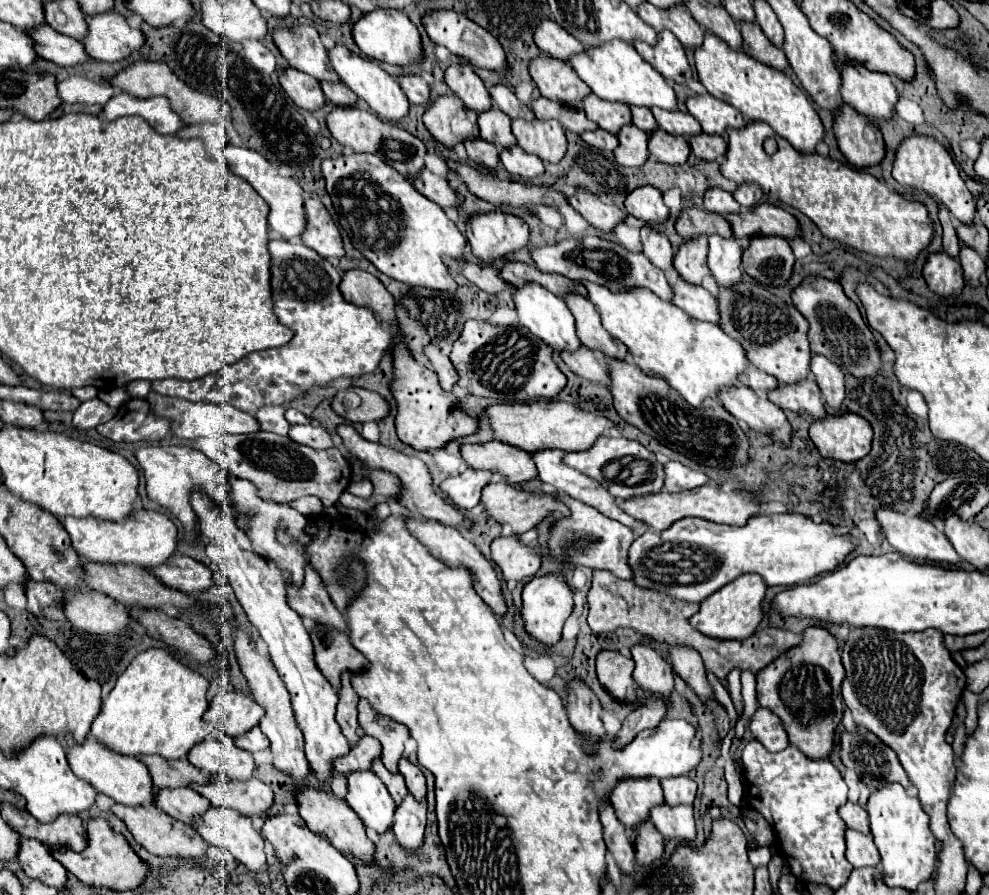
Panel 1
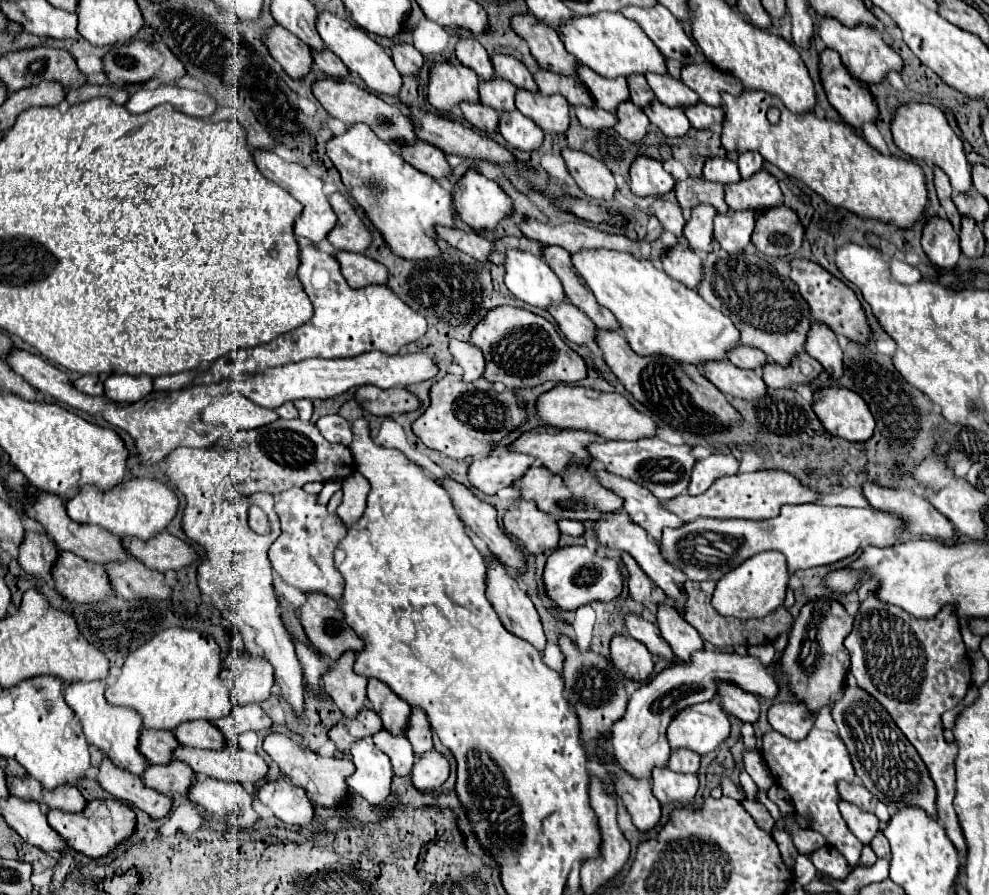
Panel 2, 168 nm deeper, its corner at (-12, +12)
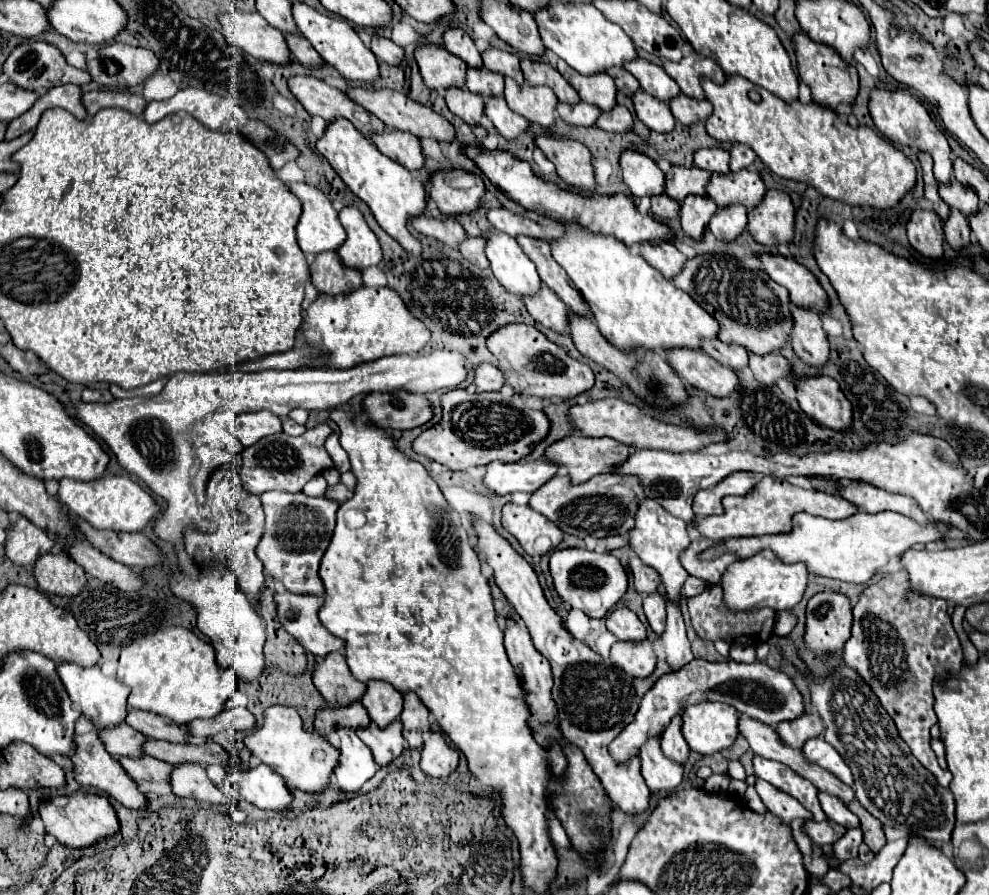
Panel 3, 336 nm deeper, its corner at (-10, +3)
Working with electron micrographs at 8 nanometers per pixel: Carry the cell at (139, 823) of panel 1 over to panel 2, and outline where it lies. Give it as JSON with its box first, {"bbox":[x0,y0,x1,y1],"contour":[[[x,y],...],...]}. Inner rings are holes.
{"bbox":[98,758,172,820],"contour":[[[104,758],[98,768],[98,782],[114,798],[140,808],[152,820],[160,820],[172,810],[172,798],[156,792],[154,788],[148,788],[130,772],[124,772],[122,768],[112,768],[112,764],[108,764],[108,760]]]}

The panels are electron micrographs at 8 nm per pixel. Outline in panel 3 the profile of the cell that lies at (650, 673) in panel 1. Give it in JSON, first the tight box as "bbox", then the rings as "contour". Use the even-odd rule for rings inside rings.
{"bbox":[606,607,646,641],"contour":[[[626,607],[612,611],[610,617],[606,619],[606,627],[618,639],[628,639],[628,641],[630,639],[634,639],[634,641],[646,639],[646,627],[640,623],[636,613]]]}

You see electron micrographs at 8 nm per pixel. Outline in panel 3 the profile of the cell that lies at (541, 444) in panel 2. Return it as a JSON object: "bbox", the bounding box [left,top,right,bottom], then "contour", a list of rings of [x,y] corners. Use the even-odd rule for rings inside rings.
{"bbox":[546,435,632,483],"contour":[[[570,435],[570,437],[564,437],[562,441],[550,445],[546,449],[546,457],[562,467],[568,469],[568,475],[574,483],[584,483],[588,479],[592,479],[594,475],[600,475],[600,473],[614,473],[618,465],[622,465],[628,455],[630,455],[632,447],[628,445],[622,445],[614,439],[608,439],[608,437],[602,437],[602,439],[594,439],[594,437],[584,437],[584,435]]]}

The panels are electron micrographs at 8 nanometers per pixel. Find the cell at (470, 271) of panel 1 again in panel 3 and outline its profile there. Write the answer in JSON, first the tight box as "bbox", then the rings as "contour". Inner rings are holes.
{"bbox":[412,215,466,249],"contour":[[[418,215],[412,217],[414,221],[412,227],[428,237],[434,237],[442,243],[446,243],[448,247],[456,247],[458,249],[458,241],[462,241],[462,237],[466,237],[466,231],[462,229],[462,225],[454,219],[454,217],[444,217],[444,219],[432,219],[426,215]]]}

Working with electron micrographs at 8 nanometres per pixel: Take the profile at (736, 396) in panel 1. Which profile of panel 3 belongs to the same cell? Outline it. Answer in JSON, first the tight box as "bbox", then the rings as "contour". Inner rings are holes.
{"bbox":[666,347,738,397],"contour":[[[676,347],[666,353],[666,361],[670,367],[696,389],[702,389],[714,397],[728,397],[734,389],[738,389],[738,377],[728,367],[716,363],[710,355],[700,349]]]}

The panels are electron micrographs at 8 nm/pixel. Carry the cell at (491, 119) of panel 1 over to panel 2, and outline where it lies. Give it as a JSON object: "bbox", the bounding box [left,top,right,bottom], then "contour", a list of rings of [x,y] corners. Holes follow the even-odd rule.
{"bbox":[480,80,516,112],"contour":[[[490,80],[490,82],[480,82],[480,102],[484,106],[490,106],[492,110],[502,112],[514,112],[514,96],[516,96],[516,86],[508,84],[506,80]]]}

